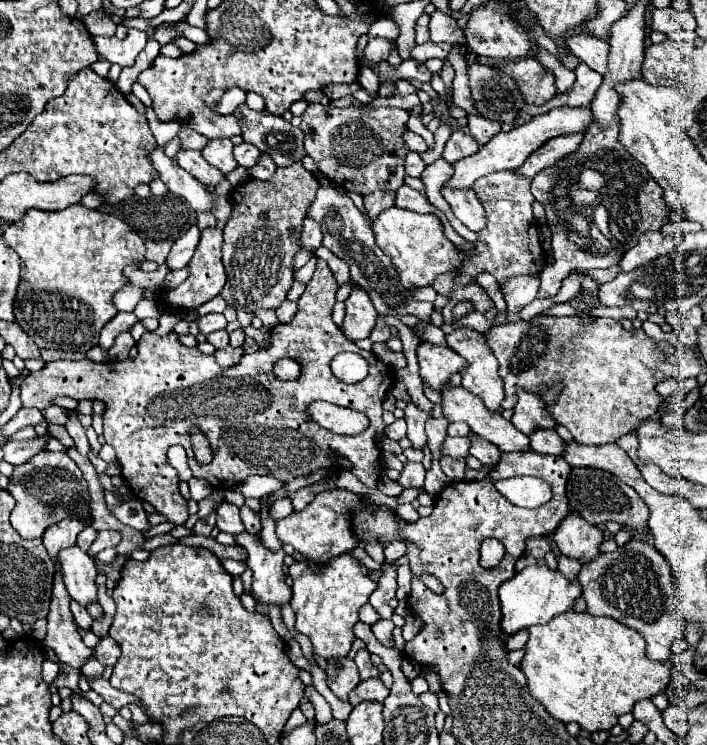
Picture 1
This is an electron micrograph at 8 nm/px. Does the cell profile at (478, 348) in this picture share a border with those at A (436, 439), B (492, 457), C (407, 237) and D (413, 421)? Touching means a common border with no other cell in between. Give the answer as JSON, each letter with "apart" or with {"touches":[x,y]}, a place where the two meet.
{"A":"apart","B":"apart","C":"apart","D":"apart"}

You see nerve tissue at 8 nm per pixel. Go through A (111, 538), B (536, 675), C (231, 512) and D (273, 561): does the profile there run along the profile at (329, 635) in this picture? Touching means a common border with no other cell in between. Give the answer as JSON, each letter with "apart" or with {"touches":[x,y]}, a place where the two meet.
{"A":"apart","B":"apart","C":"apart","D":{"touches":[291,596]}}

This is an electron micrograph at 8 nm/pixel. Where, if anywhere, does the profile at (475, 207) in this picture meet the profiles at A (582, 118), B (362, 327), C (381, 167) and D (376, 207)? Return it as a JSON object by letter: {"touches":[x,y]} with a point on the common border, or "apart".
{"A":{"touches":[457,188]},"B":"apart","C":"apart","D":"apart"}

